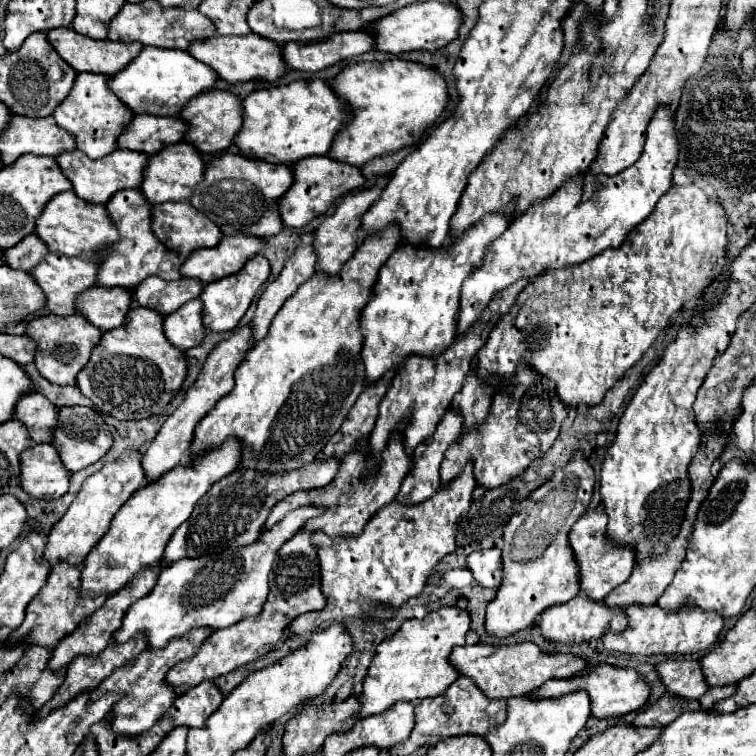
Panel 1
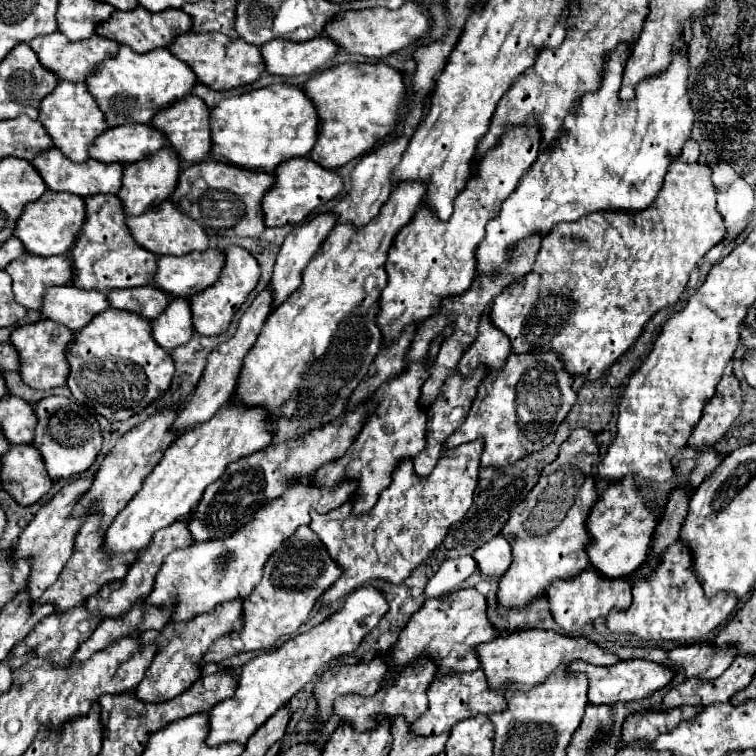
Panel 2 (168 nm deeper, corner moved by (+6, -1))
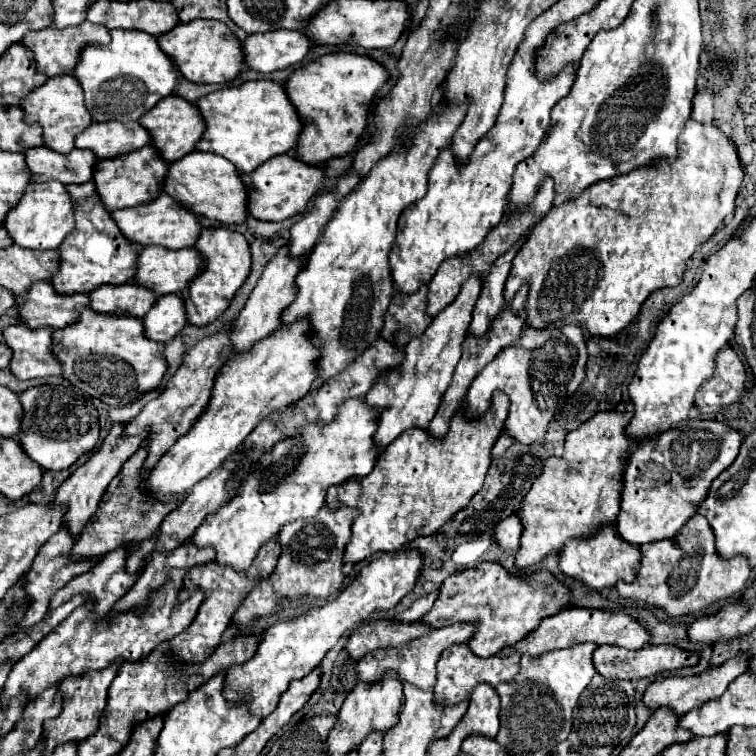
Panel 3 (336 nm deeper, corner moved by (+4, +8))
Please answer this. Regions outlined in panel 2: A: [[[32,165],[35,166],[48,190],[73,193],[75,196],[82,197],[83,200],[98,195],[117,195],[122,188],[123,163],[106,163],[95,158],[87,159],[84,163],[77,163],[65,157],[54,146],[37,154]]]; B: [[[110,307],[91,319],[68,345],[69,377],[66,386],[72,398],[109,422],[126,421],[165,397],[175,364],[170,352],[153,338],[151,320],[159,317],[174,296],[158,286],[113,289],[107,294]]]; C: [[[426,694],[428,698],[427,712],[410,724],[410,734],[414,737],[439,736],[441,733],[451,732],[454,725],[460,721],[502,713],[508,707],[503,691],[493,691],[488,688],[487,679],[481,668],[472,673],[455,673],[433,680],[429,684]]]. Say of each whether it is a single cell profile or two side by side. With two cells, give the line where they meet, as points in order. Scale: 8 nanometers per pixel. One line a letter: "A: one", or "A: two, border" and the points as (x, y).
A: one
B: two, border (110, 307), (113, 306), (138, 312), (150, 320)
C: one

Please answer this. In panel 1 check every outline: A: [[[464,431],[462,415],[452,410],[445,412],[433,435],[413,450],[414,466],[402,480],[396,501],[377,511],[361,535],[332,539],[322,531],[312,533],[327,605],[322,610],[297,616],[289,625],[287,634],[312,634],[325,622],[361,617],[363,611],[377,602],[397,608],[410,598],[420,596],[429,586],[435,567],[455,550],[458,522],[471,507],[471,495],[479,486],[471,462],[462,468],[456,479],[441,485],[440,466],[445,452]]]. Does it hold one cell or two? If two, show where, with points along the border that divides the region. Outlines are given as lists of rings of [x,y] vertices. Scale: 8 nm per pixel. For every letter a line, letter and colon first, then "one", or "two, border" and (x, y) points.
A: two, border (442, 486), (423, 502), (396, 502)

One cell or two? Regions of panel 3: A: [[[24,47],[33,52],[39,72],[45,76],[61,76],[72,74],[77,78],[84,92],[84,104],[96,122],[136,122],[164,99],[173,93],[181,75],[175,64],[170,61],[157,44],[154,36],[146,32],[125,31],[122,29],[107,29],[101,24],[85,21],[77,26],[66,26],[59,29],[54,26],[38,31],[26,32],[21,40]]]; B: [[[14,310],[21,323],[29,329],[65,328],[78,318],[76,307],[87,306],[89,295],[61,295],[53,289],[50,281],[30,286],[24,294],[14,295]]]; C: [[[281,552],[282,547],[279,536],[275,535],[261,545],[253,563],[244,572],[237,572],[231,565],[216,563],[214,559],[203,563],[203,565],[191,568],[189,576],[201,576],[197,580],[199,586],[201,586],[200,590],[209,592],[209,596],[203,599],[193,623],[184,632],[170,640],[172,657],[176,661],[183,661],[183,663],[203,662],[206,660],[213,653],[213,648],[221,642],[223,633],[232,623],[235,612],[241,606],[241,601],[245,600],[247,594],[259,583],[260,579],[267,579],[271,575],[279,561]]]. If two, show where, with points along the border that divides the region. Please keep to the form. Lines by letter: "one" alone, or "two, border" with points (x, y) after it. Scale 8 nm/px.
A: two, border (109, 30), (110, 39), (107, 42), (89, 43), (78, 54), (72, 67), (72, 72)
B: one
C: one

